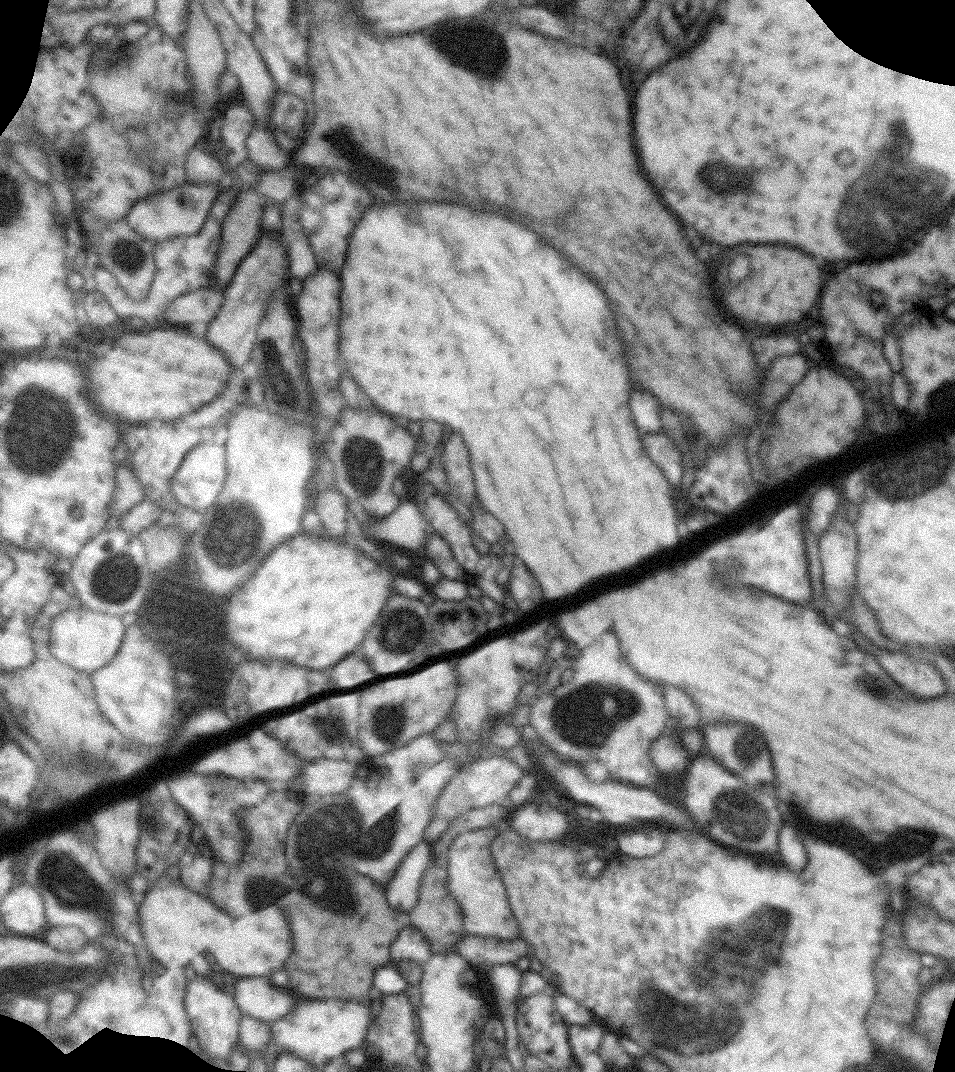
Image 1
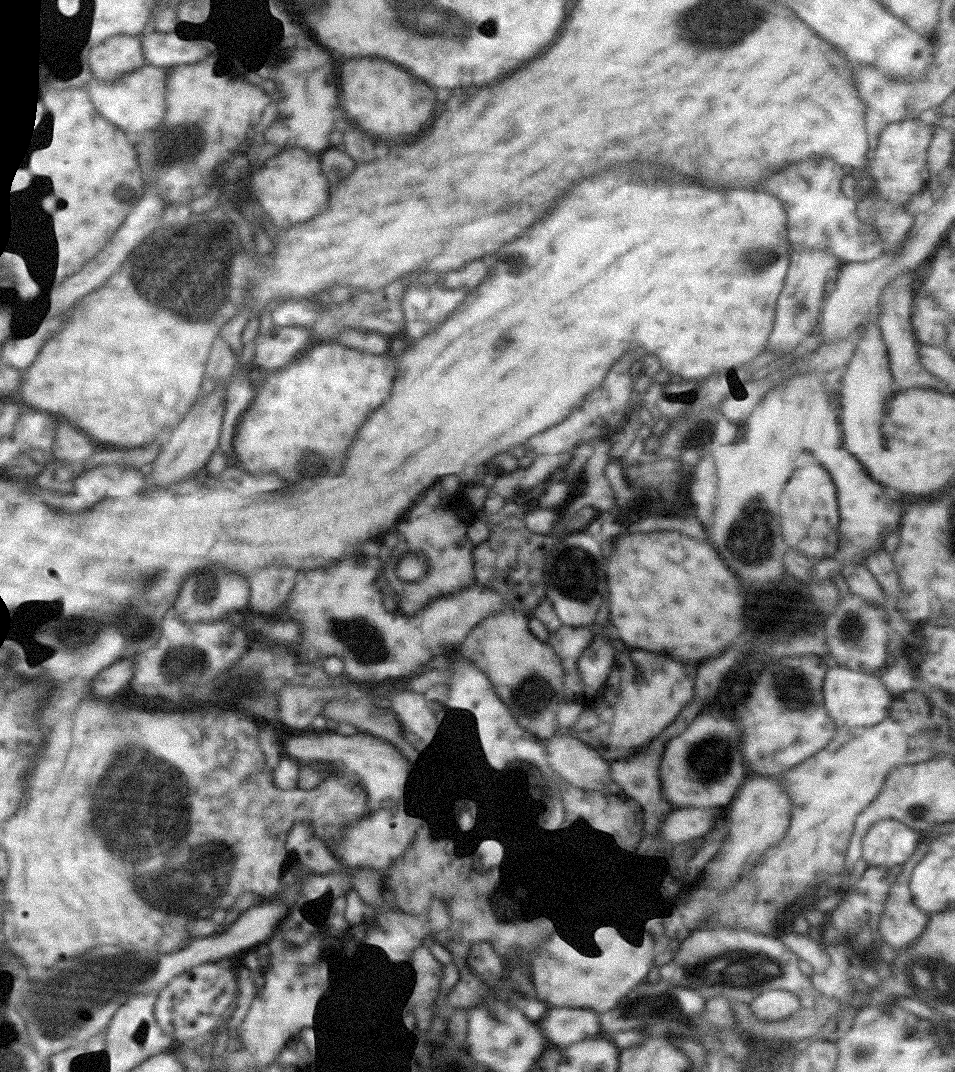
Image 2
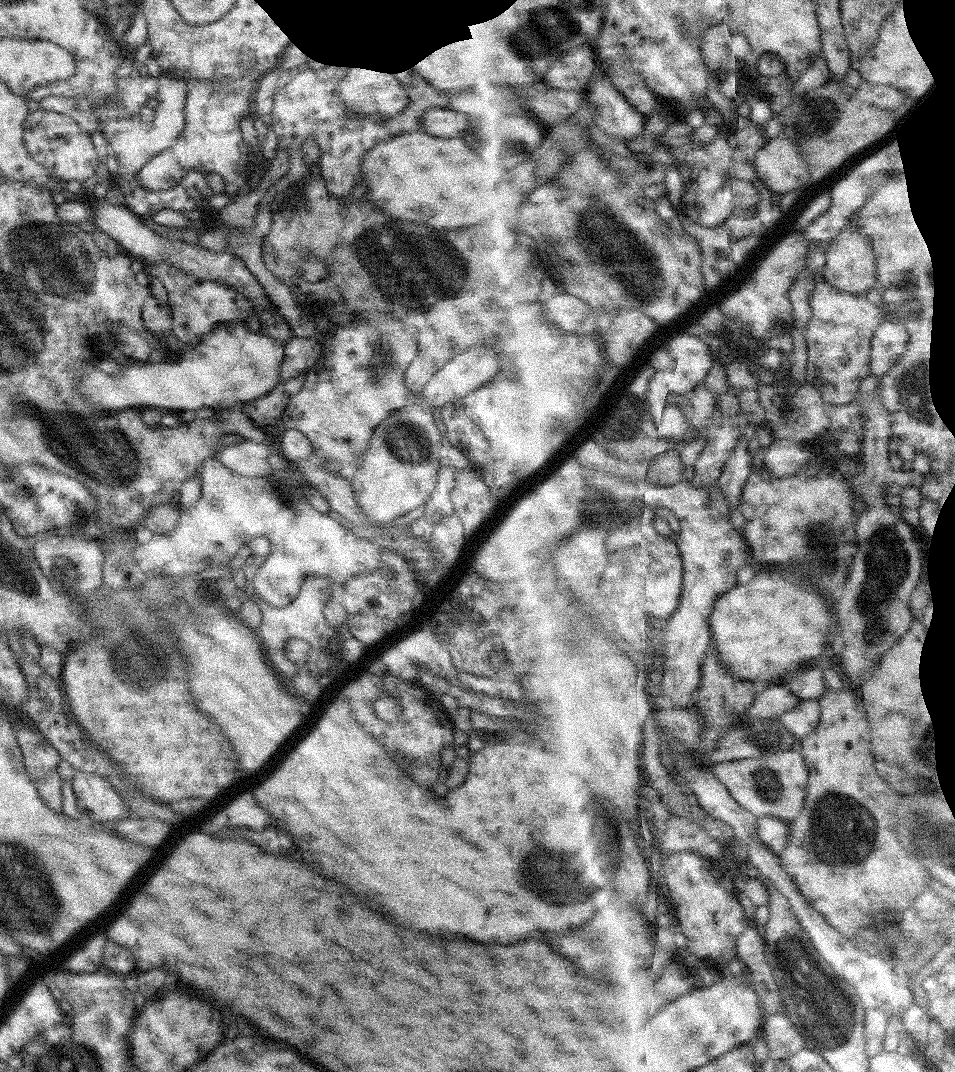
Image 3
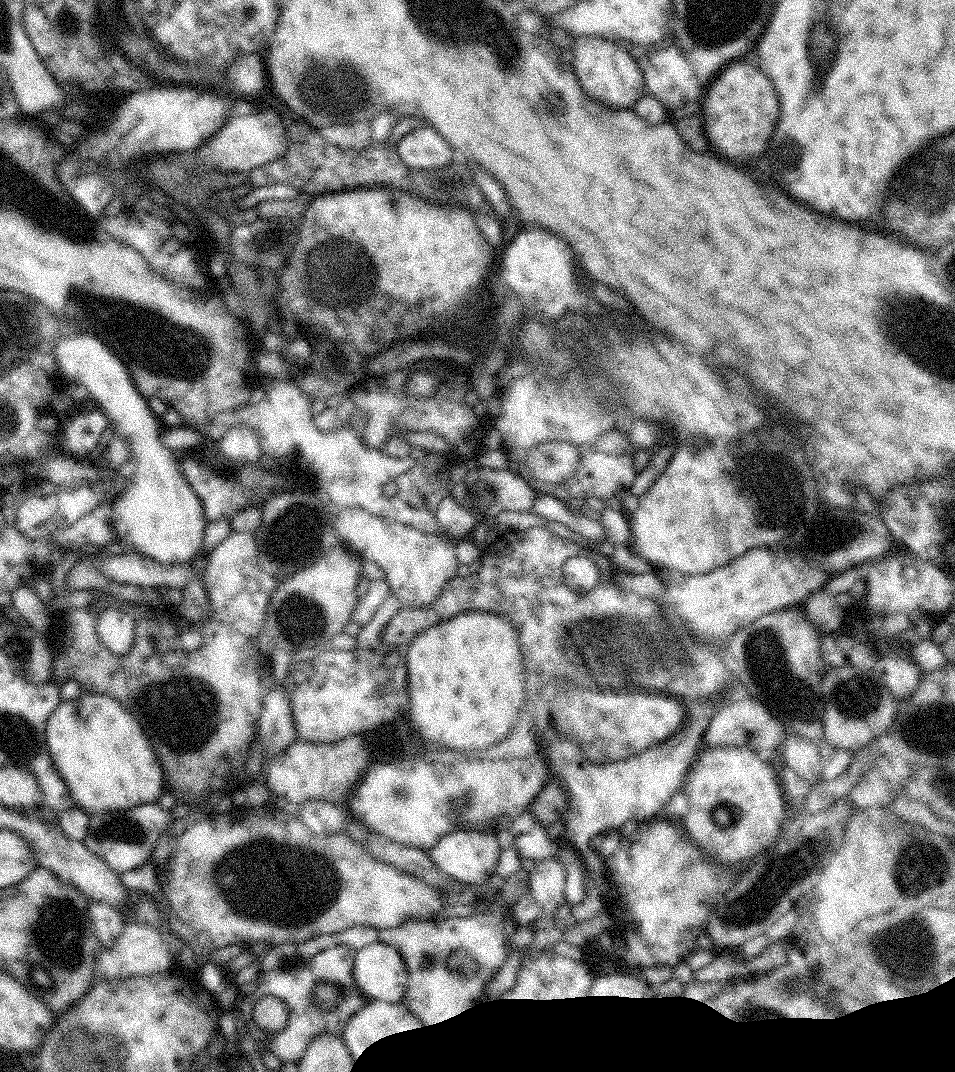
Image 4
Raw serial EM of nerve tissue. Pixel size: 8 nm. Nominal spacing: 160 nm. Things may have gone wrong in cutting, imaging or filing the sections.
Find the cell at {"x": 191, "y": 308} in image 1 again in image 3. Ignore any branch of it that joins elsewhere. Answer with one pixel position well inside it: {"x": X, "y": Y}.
{"x": 768, "y": 703}

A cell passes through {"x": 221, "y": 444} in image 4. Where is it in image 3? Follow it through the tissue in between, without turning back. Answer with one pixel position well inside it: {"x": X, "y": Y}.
{"x": 248, "y": 459}

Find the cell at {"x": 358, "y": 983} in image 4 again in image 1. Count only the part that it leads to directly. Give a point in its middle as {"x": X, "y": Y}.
{"x": 12, "y": 776}

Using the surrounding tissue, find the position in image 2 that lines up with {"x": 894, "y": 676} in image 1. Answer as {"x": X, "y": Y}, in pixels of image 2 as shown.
{"x": 129, "y": 480}

